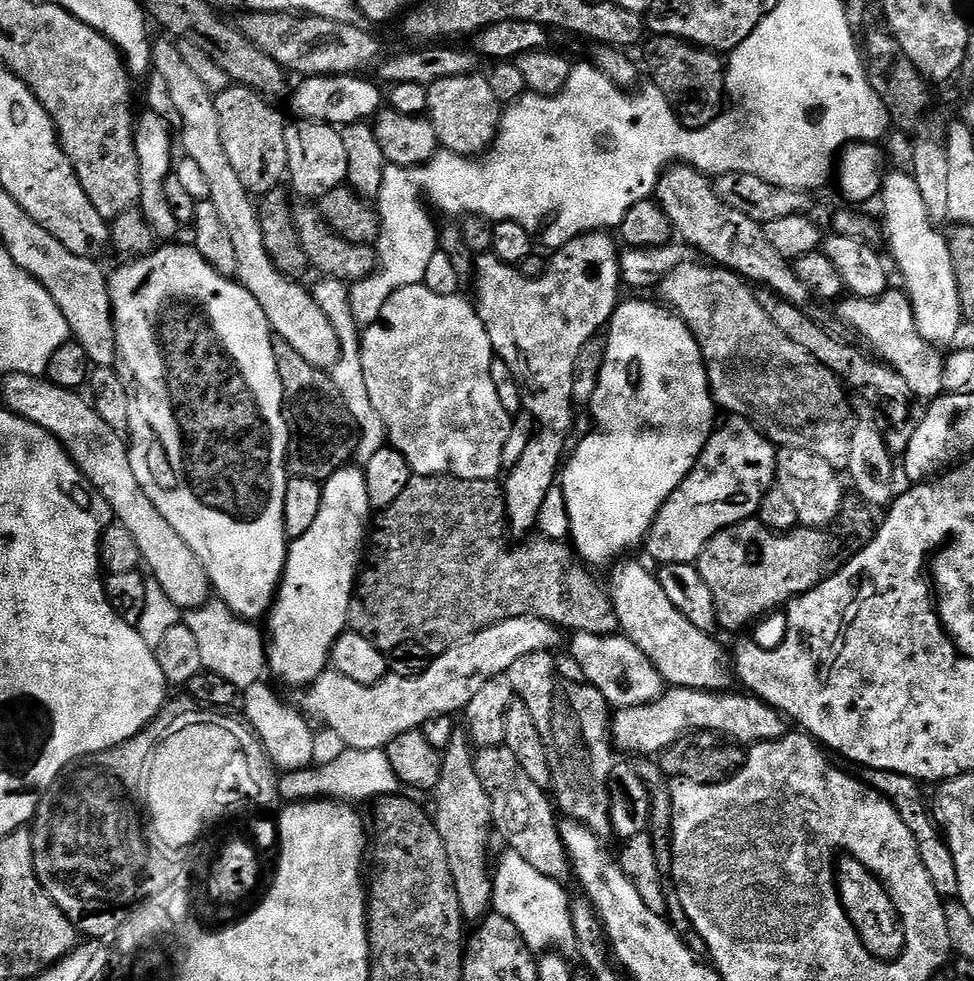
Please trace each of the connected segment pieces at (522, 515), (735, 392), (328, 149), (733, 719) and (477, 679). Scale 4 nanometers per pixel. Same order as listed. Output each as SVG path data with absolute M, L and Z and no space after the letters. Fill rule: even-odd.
M604 230L582 232L575 236L566 246L555 249L547 261L544 272L531 280L520 273L519 267L504 264L491 254L480 254L474 260L474 307L482 318L482 326L486 326L486 334L492 343L494 356L506 362L520 388L523 411L532 415L535 431L532 433L530 446L526 446L522 458L516 465L507 469L502 480L504 501L508 526L517 537L528 538L531 532L537 531L538 510L546 502L546 494L557 487L562 465L566 460L564 447L568 444L568 435L572 432L572 395L574 394L574 362L578 362L578 354L586 342L597 339L599 330L607 329L612 315L621 303L620 274L621 249L616 249L617 241L611 240Z
M685 262L678 265L660 281L658 291L659 299L684 319L686 326L695 334L717 409L724 411L725 408L728 414L749 420L780 448L810 450L810 454L826 458L832 468L847 469L856 413L853 401L848 401L849 393L840 377L810 358L802 346L794 346L794 342L790 342L790 338L786 338L786 334L782 334L782 330L770 322L770 314L762 310L759 295L751 292L753 289L744 277L737 276L727 268L704 264Z
M293 119L285 123L286 158L288 159L287 183L292 183L291 191L305 196L305 201L319 202L330 190L345 187L348 179L346 149L342 143L339 127L323 124L317 120ZM293 123L293 124L292 124Z
M669 687L653 704L615 709L610 720L612 743L624 752L634 752L638 758L652 758L666 751L689 732L717 732L735 740L741 746L751 746L782 738L786 720L775 708L757 696L731 696L728 690L703 692L697 688Z
M535 614L510 618L474 634L450 650L439 653L428 669L417 676L383 676L373 684L354 682L346 674L326 670L303 689L299 707L313 721L321 720L323 727L339 734L345 748L354 750L387 749L398 734L415 728L423 729L425 722L439 716L455 717L467 708L470 698L495 676L507 674L510 666L534 652L552 652L560 644L561 629Z

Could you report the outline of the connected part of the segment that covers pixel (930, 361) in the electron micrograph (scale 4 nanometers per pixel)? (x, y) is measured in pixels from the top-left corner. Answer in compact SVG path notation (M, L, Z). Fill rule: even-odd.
M889 290L869 300L844 298L839 301L838 307L841 322L849 324L865 340L865 345L872 346L871 351L879 359L906 378L917 400L931 402L944 392L945 357L940 356L941 349L937 345L926 342L926 338L918 334L918 322L914 322L914 310L907 292Z

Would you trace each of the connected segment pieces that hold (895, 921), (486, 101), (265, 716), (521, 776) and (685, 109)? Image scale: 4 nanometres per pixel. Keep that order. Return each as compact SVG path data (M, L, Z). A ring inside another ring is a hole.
M855 855L839 857L836 870L836 889L840 891L840 901L860 936L860 940L879 960L894 960L904 949L904 927L898 910L892 901L891 891L879 880L877 873L867 868Z
M473 74L458 78L442 78L427 85L428 111L434 130L440 139L440 148L459 156L479 157L487 153L496 141L496 132L500 128L502 105L494 98L490 90L487 75ZM481 75L481 76L480 76Z
M261 680L243 689L243 717L256 733L268 759L279 771L293 772L296 769L307 768L312 764L314 756L315 731L310 728L311 723L303 713L295 707L292 709L286 706L266 683L267 681Z
M480 748L475 758L474 770L478 770L478 778L482 780L486 794L490 794L492 823L498 836L508 843L507 847L511 851L522 854L522 858L526 858L534 870L546 874L546 878L567 881L572 876L572 866L568 863L568 855L560 837L558 812L549 793L534 786L526 770L518 766L518 758L514 758L508 748Z
M652 36L647 44L644 56L648 59L651 83L656 84L672 103L680 121L687 128L710 126L710 122L717 120L726 108L725 61L709 48L699 48L696 44L673 36Z

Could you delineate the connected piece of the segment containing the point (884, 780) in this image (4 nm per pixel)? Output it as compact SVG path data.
M863 769L862 779L874 790L878 790L898 810L902 822L910 829L910 834L918 842L918 850L922 858L922 866L926 866L926 874L930 874L930 882L934 882L934 890L938 890L941 898L955 898L958 894L958 869L954 866L954 858L950 854L950 846L936 826L930 804L924 801L921 781L910 778L906 774L898 774L890 770Z

